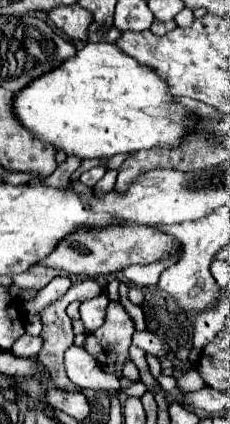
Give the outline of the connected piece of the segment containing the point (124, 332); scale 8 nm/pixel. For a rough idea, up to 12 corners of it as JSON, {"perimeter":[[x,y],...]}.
{"perimeter":[[111,302],[83,348],[103,372],[121,378],[129,362],[133,322]]}

